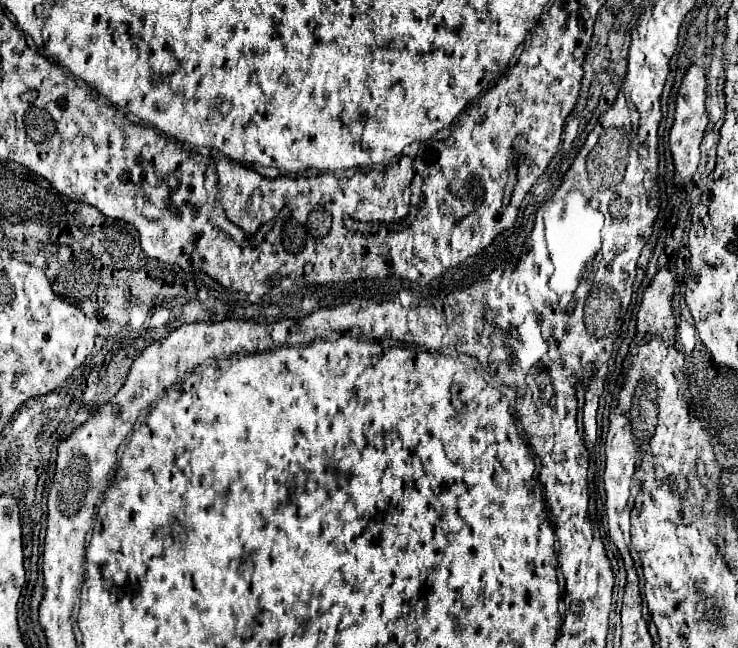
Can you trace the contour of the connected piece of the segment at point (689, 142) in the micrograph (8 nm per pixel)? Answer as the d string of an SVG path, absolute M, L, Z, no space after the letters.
M698 64L690 66L682 86L678 90L678 100L676 100L676 109L674 115L674 126L670 130L670 150L674 156L674 166L676 166L676 186L684 186L688 180L692 180L700 161L700 144L704 132L708 126L708 112L706 112L706 70Z

